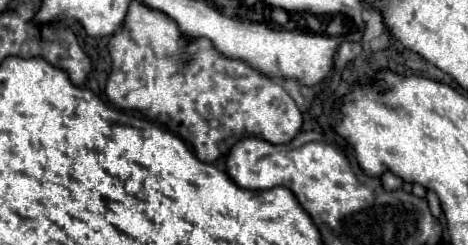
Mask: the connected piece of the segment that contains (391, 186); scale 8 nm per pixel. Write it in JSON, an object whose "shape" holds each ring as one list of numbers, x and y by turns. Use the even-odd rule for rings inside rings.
{"shape":[[384,171,384,173,382,173,382,185,384,185,384,189,394,191,394,189,400,189,400,187,402,187,402,179,396,177,396,175,390,173,390,171]]}

